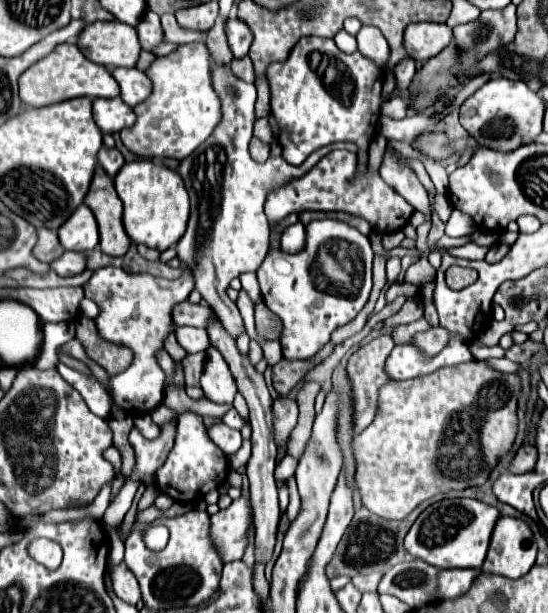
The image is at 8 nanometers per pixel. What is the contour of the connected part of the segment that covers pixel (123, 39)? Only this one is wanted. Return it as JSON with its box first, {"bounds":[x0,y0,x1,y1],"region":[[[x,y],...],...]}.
{"bounds":[76,22,140,70],"region":[[[92,22],[82,28],[82,36],[78,36],[76,46],[82,54],[108,70],[124,66],[132,68],[138,62],[140,42],[136,30],[124,22]]]}

